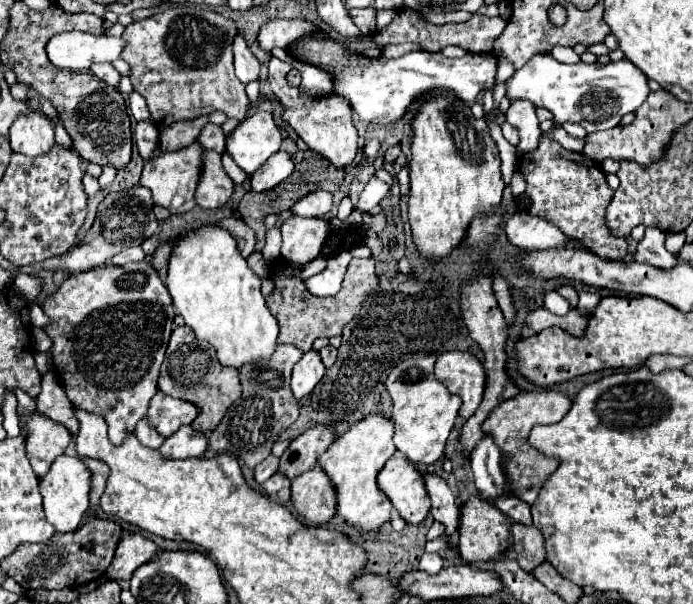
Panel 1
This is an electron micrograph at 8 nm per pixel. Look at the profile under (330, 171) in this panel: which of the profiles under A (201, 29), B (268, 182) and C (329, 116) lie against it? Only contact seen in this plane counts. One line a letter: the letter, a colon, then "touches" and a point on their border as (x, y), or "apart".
A: apart
B: touches (279, 183)
C: touches (327, 158)

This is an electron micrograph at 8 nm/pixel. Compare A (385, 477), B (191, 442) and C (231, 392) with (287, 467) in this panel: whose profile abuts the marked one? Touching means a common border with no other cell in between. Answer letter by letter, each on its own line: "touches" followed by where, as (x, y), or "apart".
A: apart
B: apart
C: apart

